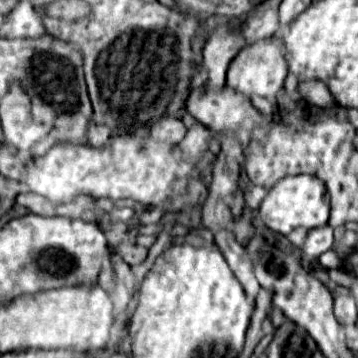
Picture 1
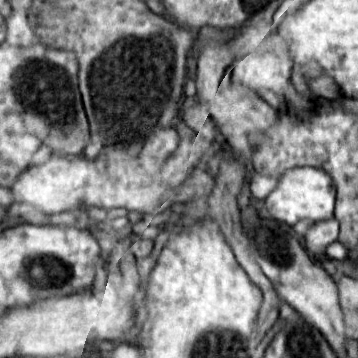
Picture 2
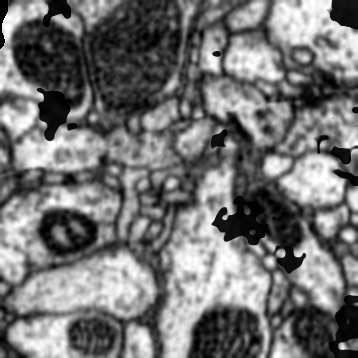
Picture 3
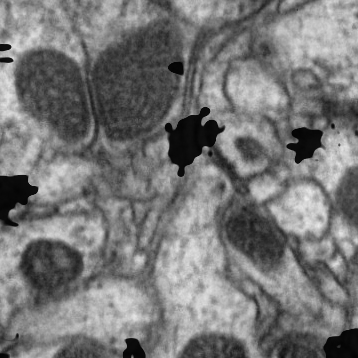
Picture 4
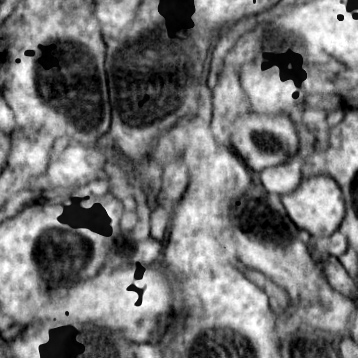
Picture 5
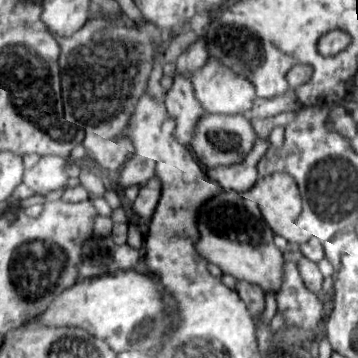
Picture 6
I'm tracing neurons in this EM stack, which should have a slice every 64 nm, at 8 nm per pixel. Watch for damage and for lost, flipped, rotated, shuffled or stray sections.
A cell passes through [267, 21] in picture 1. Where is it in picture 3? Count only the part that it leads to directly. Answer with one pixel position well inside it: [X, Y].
[249, 17]

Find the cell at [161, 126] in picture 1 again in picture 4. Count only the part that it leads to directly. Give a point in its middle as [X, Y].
[156, 152]

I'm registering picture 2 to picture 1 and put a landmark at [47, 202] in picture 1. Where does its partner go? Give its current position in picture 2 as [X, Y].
[41, 211]

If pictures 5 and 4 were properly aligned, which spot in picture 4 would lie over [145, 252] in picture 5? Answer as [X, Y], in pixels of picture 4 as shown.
[133, 264]

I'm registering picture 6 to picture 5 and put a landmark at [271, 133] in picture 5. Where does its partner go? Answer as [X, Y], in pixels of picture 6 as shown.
[225, 129]

